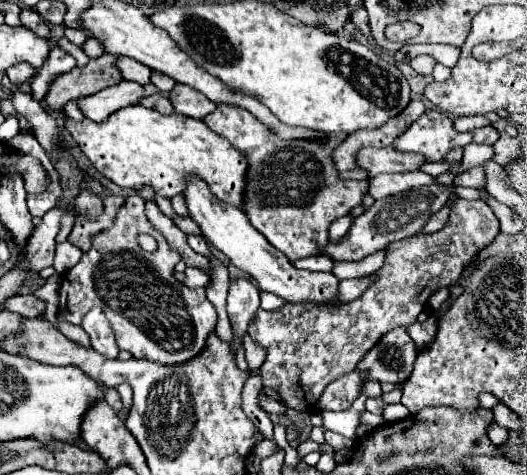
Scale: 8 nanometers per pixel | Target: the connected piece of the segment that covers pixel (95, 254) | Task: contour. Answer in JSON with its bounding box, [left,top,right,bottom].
[58,197,216,365]

